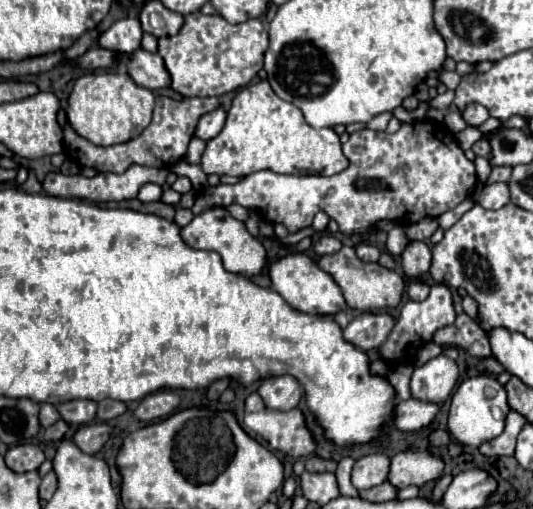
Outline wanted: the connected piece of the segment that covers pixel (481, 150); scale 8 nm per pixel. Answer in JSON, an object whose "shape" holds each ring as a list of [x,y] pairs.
{"shape":[[[486,138],[478,140],[478,142],[472,146],[472,152],[474,152],[476,156],[486,158],[486,160],[490,160],[490,158],[492,158],[492,148],[490,148],[490,142],[488,142]]]}

